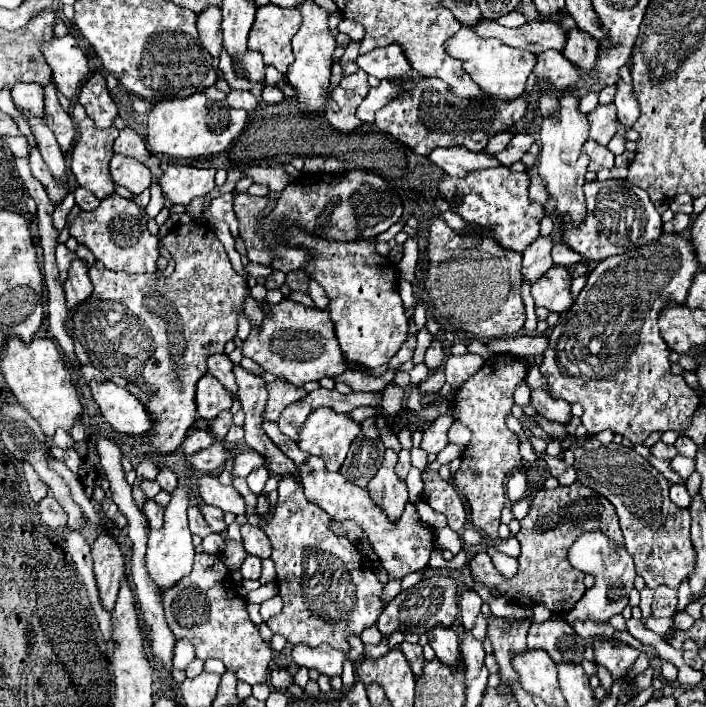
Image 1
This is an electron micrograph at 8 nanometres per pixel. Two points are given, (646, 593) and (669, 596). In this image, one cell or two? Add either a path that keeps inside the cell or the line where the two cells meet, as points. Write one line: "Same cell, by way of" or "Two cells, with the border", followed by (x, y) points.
Two cells, with the border (651, 617), (651, 604), (654, 591)

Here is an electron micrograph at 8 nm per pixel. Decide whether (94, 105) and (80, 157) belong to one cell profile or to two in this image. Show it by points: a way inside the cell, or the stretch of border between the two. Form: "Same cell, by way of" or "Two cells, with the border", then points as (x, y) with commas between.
Two cells, with the border (75, 102), (83, 106), (85, 112), (87, 113), (87, 116), (91, 117), (91, 120), (93, 120), (97, 128), (107, 129), (112, 127)

